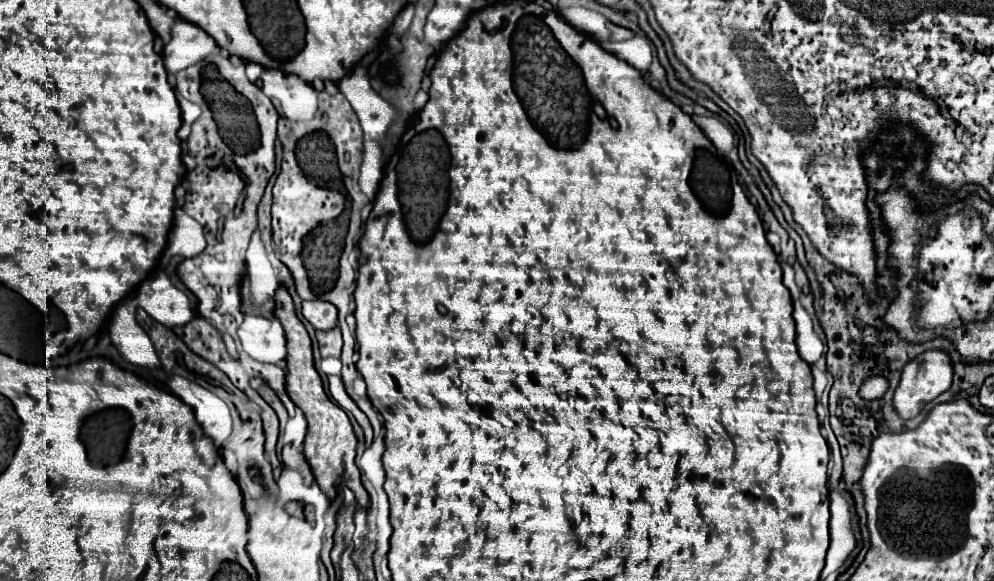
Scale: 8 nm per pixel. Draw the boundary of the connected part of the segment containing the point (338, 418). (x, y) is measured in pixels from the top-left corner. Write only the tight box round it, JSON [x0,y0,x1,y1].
[275,285,369,507]

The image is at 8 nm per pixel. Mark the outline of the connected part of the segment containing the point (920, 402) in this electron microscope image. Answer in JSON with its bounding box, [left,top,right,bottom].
[893,349,953,419]

